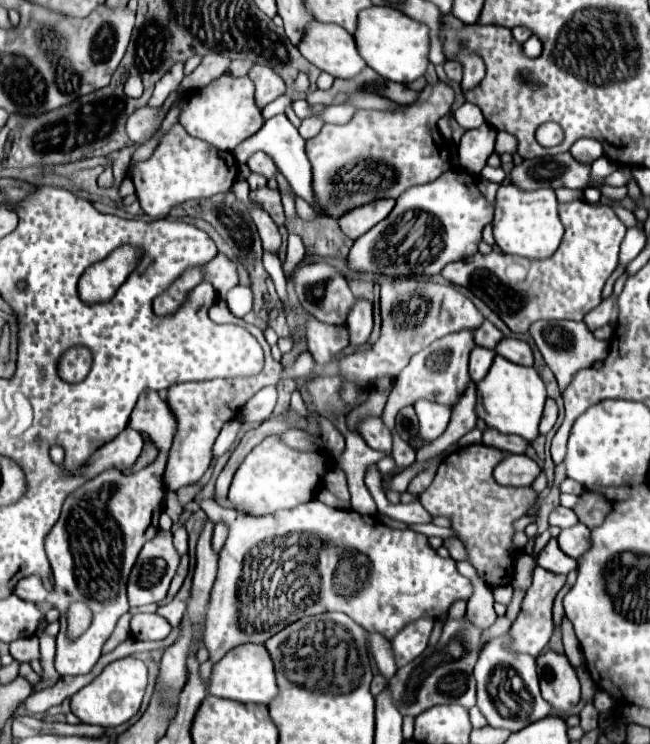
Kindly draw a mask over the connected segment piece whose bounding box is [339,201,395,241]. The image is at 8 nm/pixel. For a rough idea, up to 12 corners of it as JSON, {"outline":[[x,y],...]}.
{"outline":[[373,201],[341,217],[339,227],[355,241],[391,213],[395,201]]}

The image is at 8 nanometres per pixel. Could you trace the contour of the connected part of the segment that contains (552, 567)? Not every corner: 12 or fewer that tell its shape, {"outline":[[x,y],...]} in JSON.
{"outline":[[557,539],[539,553],[537,563],[551,573],[569,575],[577,561],[559,549]]}

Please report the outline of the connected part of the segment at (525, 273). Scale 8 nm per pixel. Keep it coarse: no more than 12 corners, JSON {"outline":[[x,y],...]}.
{"outline":[[559,203],[553,257],[445,265],[513,333],[583,321],[617,267],[609,205]]}

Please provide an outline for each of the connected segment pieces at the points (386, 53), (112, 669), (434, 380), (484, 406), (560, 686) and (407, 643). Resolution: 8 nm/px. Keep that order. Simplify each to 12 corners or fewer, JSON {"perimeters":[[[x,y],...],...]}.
{"perimeters":[[[393,7],[361,11],[355,41],[381,77],[429,67],[431,31]],[[109,663],[71,697],[81,723],[117,727],[141,707],[147,665]],[[475,329],[425,347],[401,371],[381,419],[421,397],[457,403]],[[495,355],[477,415],[497,431],[539,437],[545,383]],[[565,655],[537,657],[543,699],[555,713],[581,701],[575,669]],[[433,617],[409,623],[391,639],[397,667],[429,645]]]}

